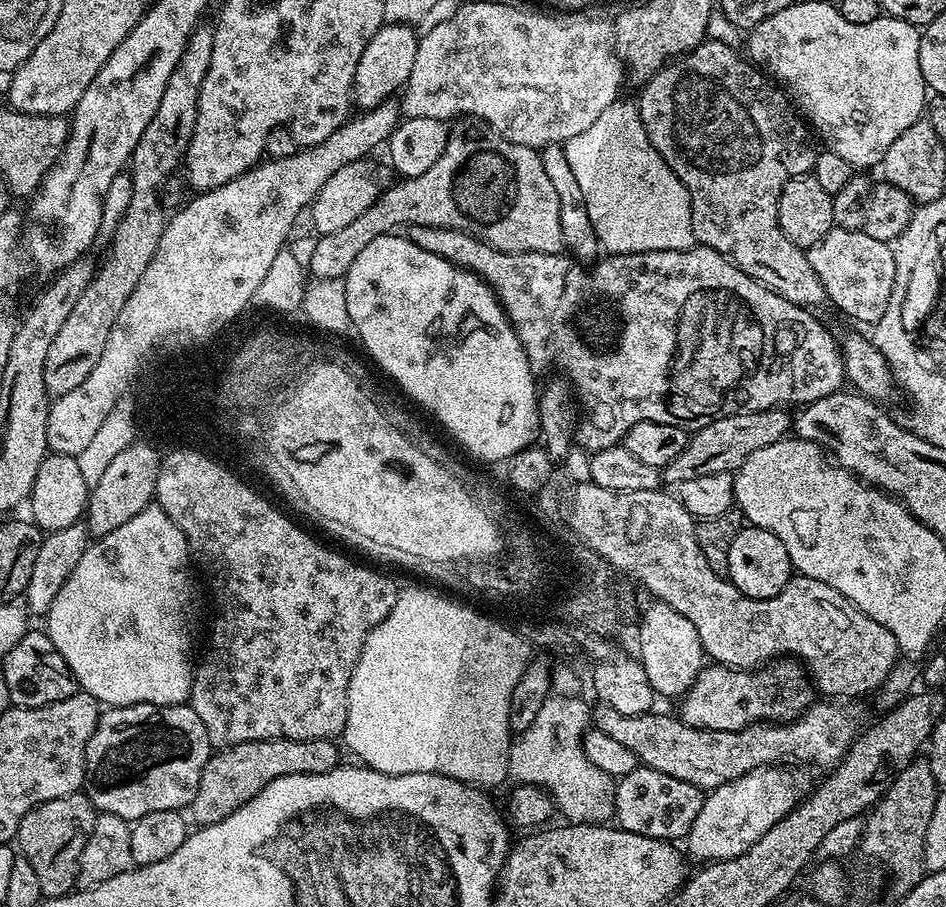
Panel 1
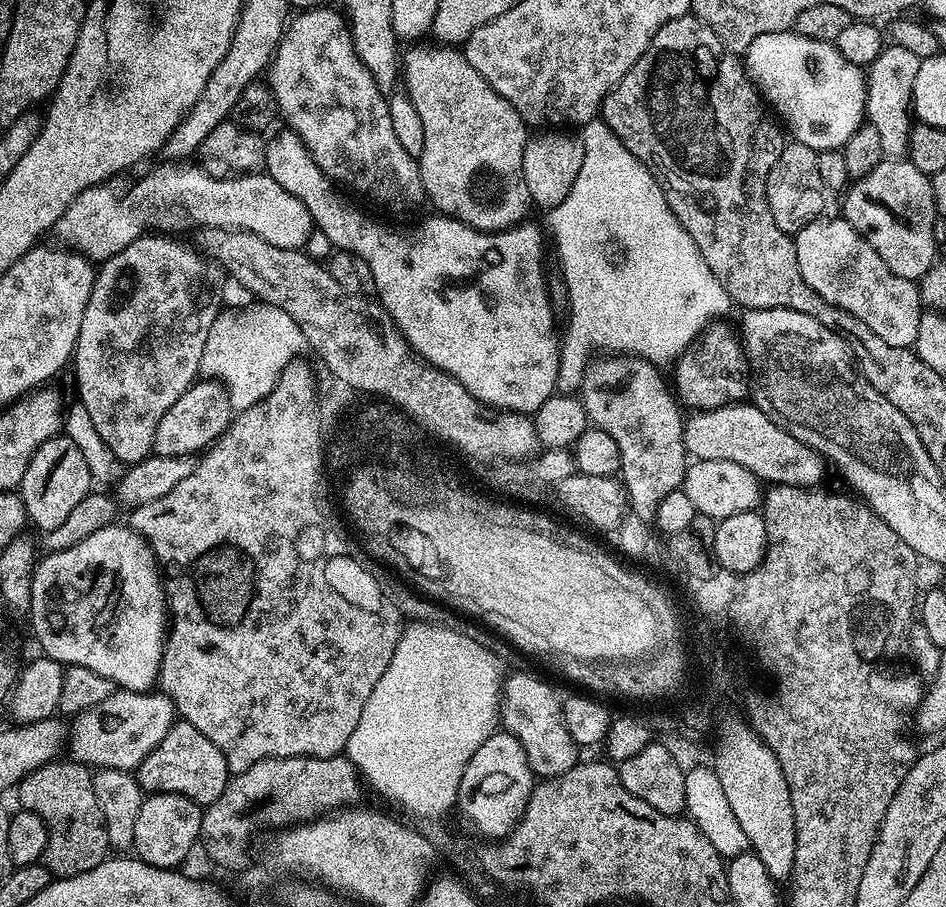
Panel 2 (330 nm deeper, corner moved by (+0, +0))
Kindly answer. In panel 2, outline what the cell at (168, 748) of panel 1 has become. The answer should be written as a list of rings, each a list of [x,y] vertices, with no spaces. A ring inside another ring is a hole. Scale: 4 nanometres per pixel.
[[[177,722],[166,734],[166,738],[150,750],[148,757],[135,769],[134,775],[145,793],[173,792],[190,798],[194,803],[207,806],[222,798],[222,790],[226,790],[230,773],[226,766],[226,758],[202,730],[194,730],[194,726]]]

